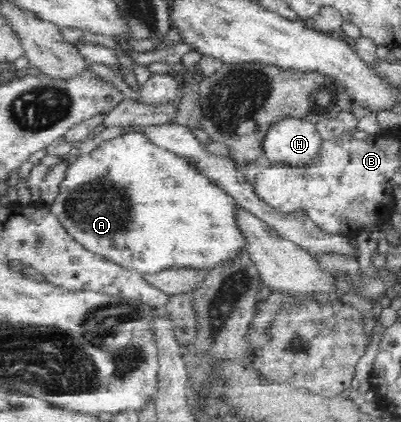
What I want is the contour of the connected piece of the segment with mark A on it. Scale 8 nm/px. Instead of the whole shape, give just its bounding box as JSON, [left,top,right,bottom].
[50,131,247,274]

